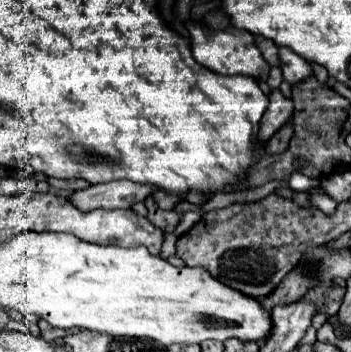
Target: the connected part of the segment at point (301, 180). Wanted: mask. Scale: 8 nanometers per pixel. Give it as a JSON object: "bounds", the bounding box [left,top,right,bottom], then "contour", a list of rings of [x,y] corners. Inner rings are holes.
{"bounds":[289,172,319,192],"contour":[[[293,172],[289,179],[289,186],[300,192],[307,192],[309,188],[317,185],[319,183],[318,179],[309,178],[300,172]]]}

